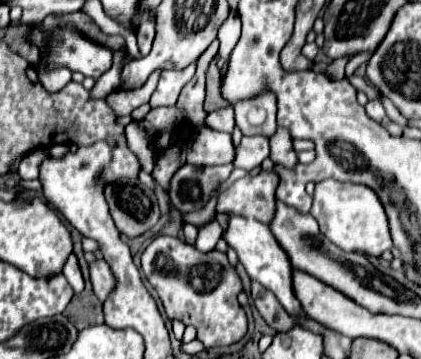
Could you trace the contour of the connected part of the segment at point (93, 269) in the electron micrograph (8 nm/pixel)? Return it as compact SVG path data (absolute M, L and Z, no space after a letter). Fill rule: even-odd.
M100 255L94 261L90 261L88 267L90 267L90 281L96 297L100 301L106 301L110 289L114 289L114 275L110 273L110 267L106 265L106 261L102 261Z

